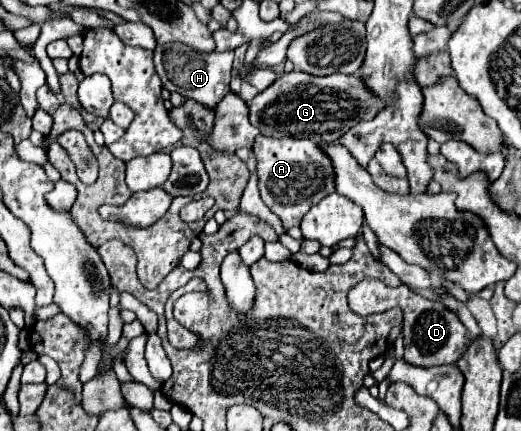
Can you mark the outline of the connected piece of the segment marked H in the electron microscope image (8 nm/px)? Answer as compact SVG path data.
M178 43L154 49L154 65L156 73L162 79L162 85L168 91L178 91L182 97L196 99L198 103L210 109L214 109L216 103L220 103L220 99L230 91L228 83L230 83L232 59L234 51L224 51L224 53L214 51L214 55L196 55L196 51Z

